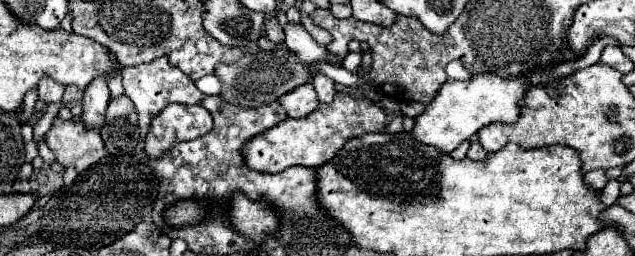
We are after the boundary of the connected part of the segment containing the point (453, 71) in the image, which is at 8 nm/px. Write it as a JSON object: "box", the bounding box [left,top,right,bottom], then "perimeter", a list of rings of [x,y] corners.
{"box":[445,61,473,81],"perimeter":[[[449,61],[445,67],[445,73],[449,79],[461,79],[461,81],[469,81],[473,79],[473,75],[469,75],[469,71],[465,71],[465,67],[461,65],[461,61]]]}

